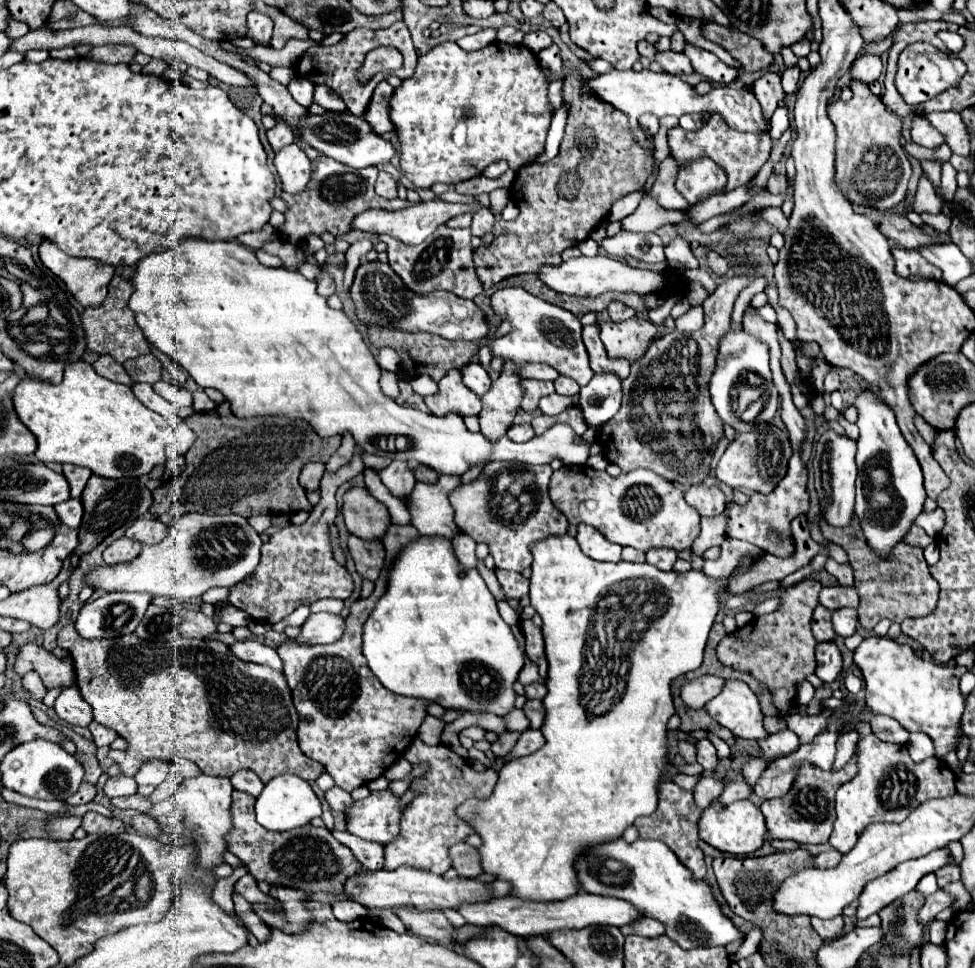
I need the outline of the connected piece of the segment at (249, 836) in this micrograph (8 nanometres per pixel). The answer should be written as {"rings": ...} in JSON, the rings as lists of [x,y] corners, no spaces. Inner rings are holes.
{"rings":[[[234,790],[230,810],[232,830],[226,834],[226,846],[248,866],[248,872],[258,882],[294,886],[308,892],[342,894],[346,880],[362,870],[356,858],[352,858],[352,852],[346,846],[340,846],[328,828],[314,828],[312,824],[306,824],[288,832],[264,830],[254,818],[254,802],[254,796]]]}

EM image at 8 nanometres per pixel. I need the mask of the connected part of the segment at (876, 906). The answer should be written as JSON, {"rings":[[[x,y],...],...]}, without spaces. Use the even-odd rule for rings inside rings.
{"rings":[[[940,848],[922,858],[908,860],[908,862],[892,868],[888,874],[868,882],[858,898],[860,906],[858,906],[856,918],[864,920],[870,914],[880,912],[890,902],[906,896],[910,890],[916,888],[916,884],[920,882],[922,876],[942,868],[948,862],[948,856],[950,856],[950,850]]]}

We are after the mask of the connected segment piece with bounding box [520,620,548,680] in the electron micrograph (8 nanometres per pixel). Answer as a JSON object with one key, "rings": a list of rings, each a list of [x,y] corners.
{"rings":[[[526,620],[526,622],[520,622],[520,628],[526,636],[526,654],[532,662],[538,664],[540,668],[540,678],[546,680],[546,656],[544,656],[544,640],[542,640],[542,630],[536,628],[532,624],[532,620]]]}

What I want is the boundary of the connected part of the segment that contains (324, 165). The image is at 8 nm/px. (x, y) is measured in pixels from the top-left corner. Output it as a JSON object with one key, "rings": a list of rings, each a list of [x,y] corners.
{"rings":[[[320,156],[312,162],[312,178],[306,186],[306,190],[302,190],[300,194],[288,194],[284,192],[282,198],[288,202],[290,210],[286,212],[286,222],[280,228],[280,236],[292,244],[302,244],[306,240],[308,234],[322,234],[322,232],[330,232],[330,234],[344,234],[350,230],[350,222],[356,214],[364,212],[366,208],[384,208],[384,210],[400,210],[410,206],[408,200],[400,200],[400,198],[382,198],[374,192],[374,184],[376,184],[376,174],[378,168],[376,166],[368,166],[368,168],[350,168],[346,164],[340,164],[332,158]]]}

